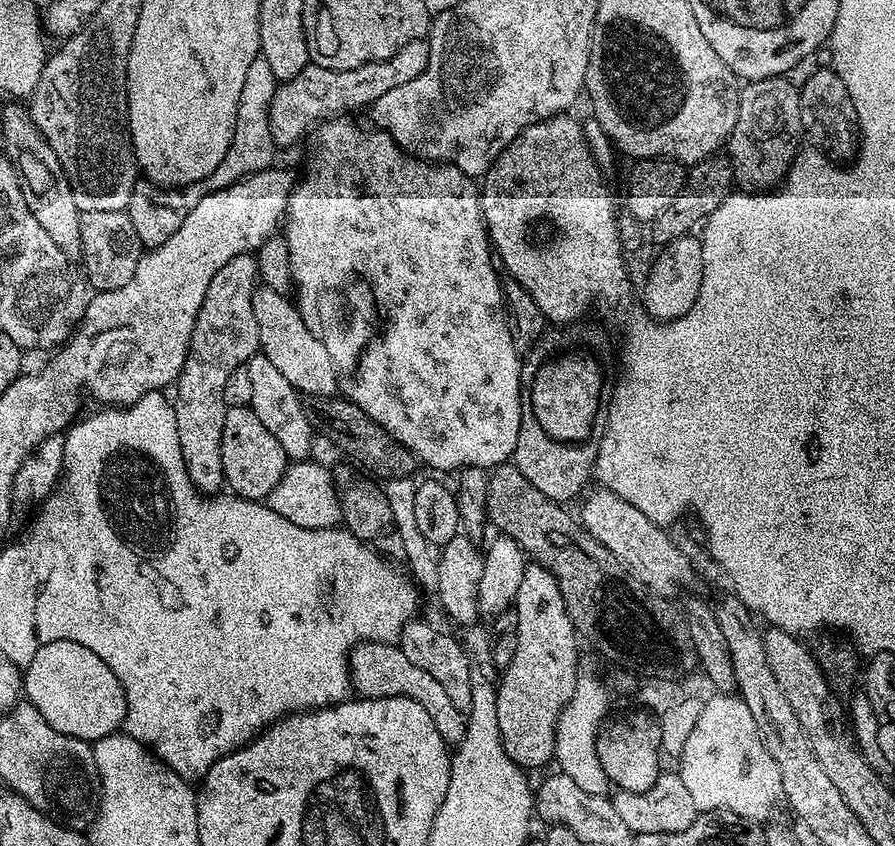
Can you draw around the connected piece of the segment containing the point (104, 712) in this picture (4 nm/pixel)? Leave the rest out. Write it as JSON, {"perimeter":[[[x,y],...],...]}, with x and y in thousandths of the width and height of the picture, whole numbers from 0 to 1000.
{"perimeter":[[[51,759],[51,764],[38,773],[38,783],[26,791],[26,822],[60,863],[88,875],[106,877],[139,859],[141,820],[136,806],[127,801],[127,792],[123,792],[105,768],[87,764],[87,759]]]}

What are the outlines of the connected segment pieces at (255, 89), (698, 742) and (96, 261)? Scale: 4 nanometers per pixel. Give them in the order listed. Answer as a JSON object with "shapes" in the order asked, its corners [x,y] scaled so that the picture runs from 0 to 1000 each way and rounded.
{"shapes":[[[[289,65],[284,73],[279,73],[279,83],[275,86],[270,100],[270,112],[266,116],[266,135],[261,144],[261,163],[257,168],[257,177],[253,177],[253,187],[248,187],[248,191],[239,196],[236,206],[204,223],[206,236],[211,243],[220,241],[230,229],[255,222],[275,208],[282,208],[295,199],[305,197],[306,171],[302,163],[299,135],[309,98],[306,85],[302,83],[302,73],[297,73],[295,66]]],[[[772,820],[765,829],[758,829],[750,831],[747,838],[739,846],[740,870],[742,872],[742,881],[737,884],[739,890],[743,895],[760,894],[760,904],[758,911],[762,924],[766,924],[769,937],[775,943],[775,953],[782,960],[806,960],[807,957],[816,957],[826,965],[832,965],[835,969],[848,970],[849,965],[858,965],[867,955],[867,949],[873,949],[876,935],[874,934],[874,920],[869,915],[869,905],[865,901],[865,896],[860,896],[860,889],[856,887],[855,878],[851,877],[849,864],[846,861],[846,853],[838,842],[838,837],[834,835],[830,826],[822,820],[798,820],[797,824],[787,833],[781,827],[778,820]]],[[[105,248],[91,251],[89,271],[92,272],[92,296],[89,307],[94,330],[99,342],[107,345],[132,343],[132,338],[141,338],[150,318],[154,314],[159,301],[159,290],[154,275],[150,272],[150,262],[145,262],[142,249]]]]}

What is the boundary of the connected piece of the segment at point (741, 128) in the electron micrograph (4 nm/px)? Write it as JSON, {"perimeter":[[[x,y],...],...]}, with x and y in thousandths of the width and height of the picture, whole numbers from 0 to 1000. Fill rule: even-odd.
{"perimeter":[[[879,89],[861,90],[850,95],[837,95],[828,103],[825,144],[820,144],[820,154],[813,161],[811,171],[811,183],[818,194],[818,212],[823,223],[832,227],[857,227],[866,223],[879,208],[889,181],[896,174],[894,161],[896,165],[899,154],[894,134],[894,105],[880,93]]]}

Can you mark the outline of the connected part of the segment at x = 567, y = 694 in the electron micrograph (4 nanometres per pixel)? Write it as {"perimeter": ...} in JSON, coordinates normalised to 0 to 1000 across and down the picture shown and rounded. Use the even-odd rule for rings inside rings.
{"perimeter":[[[602,664],[589,668],[583,678],[583,688],[579,693],[577,713],[579,726],[579,768],[574,768],[574,778],[570,787],[562,791],[560,804],[554,809],[554,866],[561,872],[563,889],[573,904],[582,910],[603,908],[618,897],[621,888],[621,855],[637,825],[641,825],[641,816],[646,803],[644,784],[648,780],[648,771],[644,767],[646,748],[637,735],[637,726],[632,726],[632,712],[628,707],[628,697],[623,697],[623,688],[613,671]]]}

